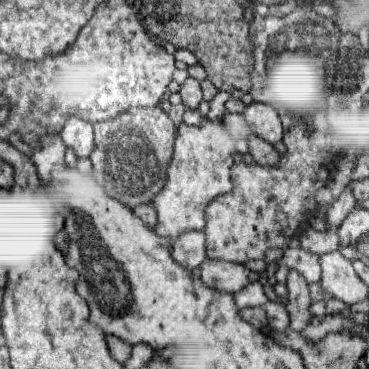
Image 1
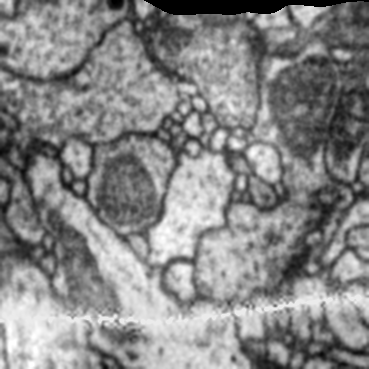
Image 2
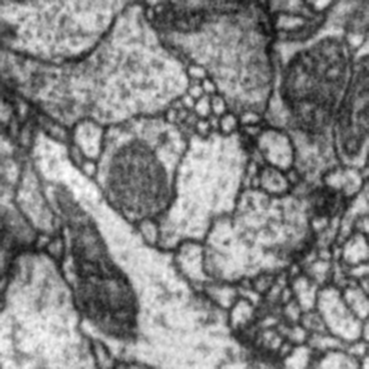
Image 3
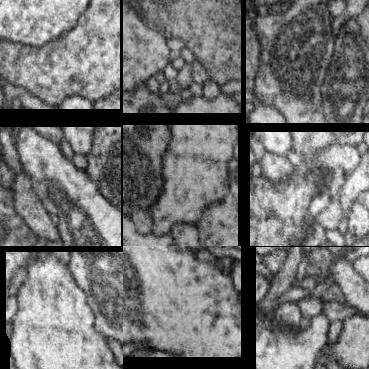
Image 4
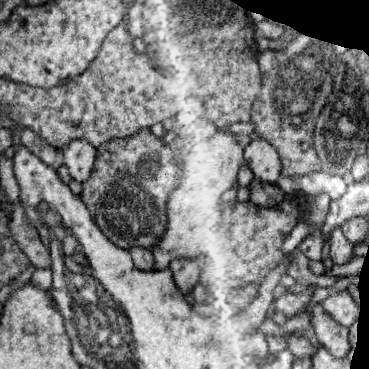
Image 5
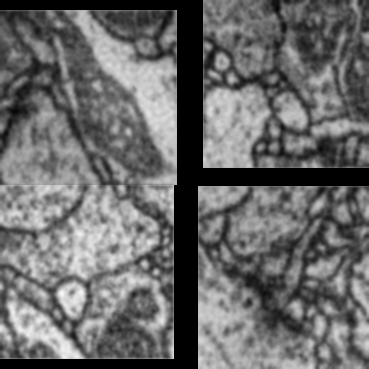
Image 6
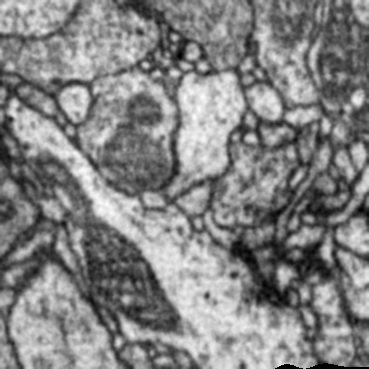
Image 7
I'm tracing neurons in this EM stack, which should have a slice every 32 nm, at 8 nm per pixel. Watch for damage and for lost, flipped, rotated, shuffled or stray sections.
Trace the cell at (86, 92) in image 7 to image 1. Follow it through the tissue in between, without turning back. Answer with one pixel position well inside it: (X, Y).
(77, 135)

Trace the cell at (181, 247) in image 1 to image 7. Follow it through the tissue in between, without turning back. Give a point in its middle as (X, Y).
(194, 203)

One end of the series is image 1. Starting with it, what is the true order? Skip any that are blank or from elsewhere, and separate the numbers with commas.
1, 2, 3, 4, 5, 6, 7

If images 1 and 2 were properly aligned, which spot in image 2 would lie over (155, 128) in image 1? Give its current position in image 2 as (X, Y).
(154, 158)

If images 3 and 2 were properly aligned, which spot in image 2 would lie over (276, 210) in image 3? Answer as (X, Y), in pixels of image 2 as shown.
(266, 225)

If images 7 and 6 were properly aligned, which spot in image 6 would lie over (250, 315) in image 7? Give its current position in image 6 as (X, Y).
(263, 343)

